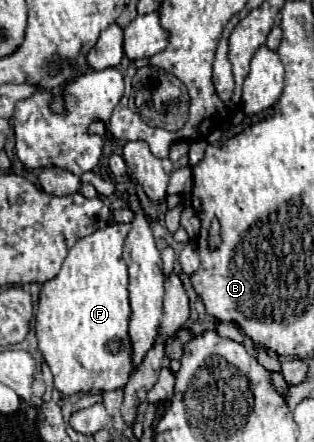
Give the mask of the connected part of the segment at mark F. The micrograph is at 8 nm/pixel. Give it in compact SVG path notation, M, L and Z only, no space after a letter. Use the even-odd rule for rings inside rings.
M128 223L106 225L88 237L76 241L68 251L68 257L60 273L46 281L40 289L40 301L36 311L36 337L40 339L40 351L54 375L54 387L64 393L90 393L90 391L114 391L122 389L132 373L130 365L130 303L128 303L128 269L122 259L122 245L130 231Z

